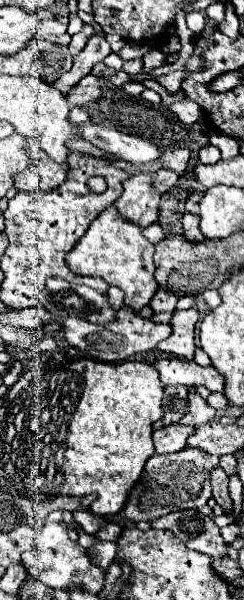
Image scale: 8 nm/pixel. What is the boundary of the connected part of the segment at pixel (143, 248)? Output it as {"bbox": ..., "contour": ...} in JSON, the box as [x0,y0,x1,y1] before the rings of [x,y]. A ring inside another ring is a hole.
{"bbox":[65,207,157,311],"contour":[[[107,207],[87,229],[87,233],[77,241],[77,245],[67,253],[65,261],[75,275],[101,277],[109,285],[125,291],[125,305],[139,311],[149,305],[151,297],[157,293],[157,281],[153,277],[153,243],[141,233],[141,227],[125,221],[115,207]]]}

